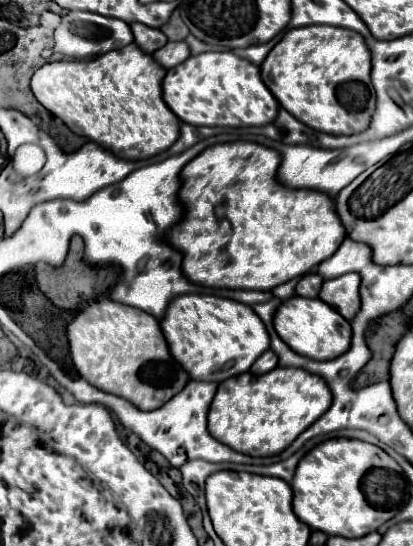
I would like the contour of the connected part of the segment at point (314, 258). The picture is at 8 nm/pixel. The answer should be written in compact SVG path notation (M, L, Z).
M234 141L228 143L220 143L204 149L198 157L194 157L180 173L182 177L182 189L180 189L180 201L184 205L184 219L180 221L180 225L176 225L170 233L168 233L168 241L184 253L184 263L182 269L186 273L186 277L192 283L198 285L208 285L208 287L226 287L226 289L256 289L256 291L270 291L290 279L296 279L308 271L312 271L314 267L318 267L322 261L326 261L328 257L334 255L334 251L340 247L340 243L346 237L346 229L336 213L336 203L332 197L328 197L322 191L314 191L314 189L290 189L282 183L278 183L276 179L276 171L278 171L278 163L280 163L280 155L278 151L252 143L252 141Z

